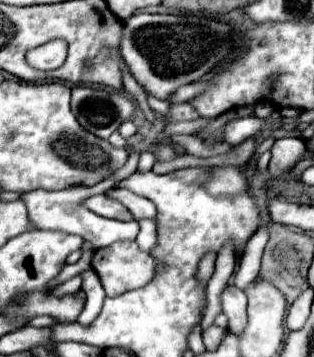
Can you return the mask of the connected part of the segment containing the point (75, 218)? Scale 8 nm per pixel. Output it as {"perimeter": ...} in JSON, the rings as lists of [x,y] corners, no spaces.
{"perimeter":[[[131,151],[130,156],[126,164],[115,171],[111,177],[104,179],[98,184],[92,187],[67,187],[67,189],[61,189],[61,191],[45,191],[45,189],[37,189],[37,191],[29,191],[29,193],[23,193],[21,199],[25,201],[27,209],[29,209],[29,219],[33,219],[33,225],[37,229],[43,229],[43,231],[63,231],[63,233],[73,233],[73,235],[79,235],[83,237],[85,241],[93,243],[95,249],[101,249],[101,247],[109,247],[111,243],[115,241],[133,241],[137,237],[137,221],[113,221],[113,219],[105,219],[93,211],[89,211],[83,201],[87,197],[105,193],[110,188],[115,186],[115,183],[127,178],[131,173],[134,173],[137,169],[139,156],[142,152]]]}

